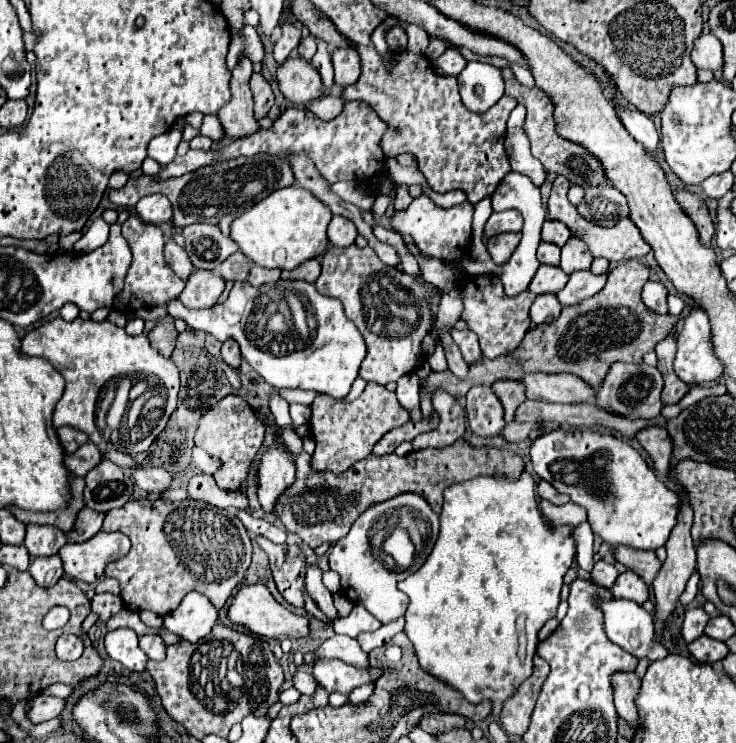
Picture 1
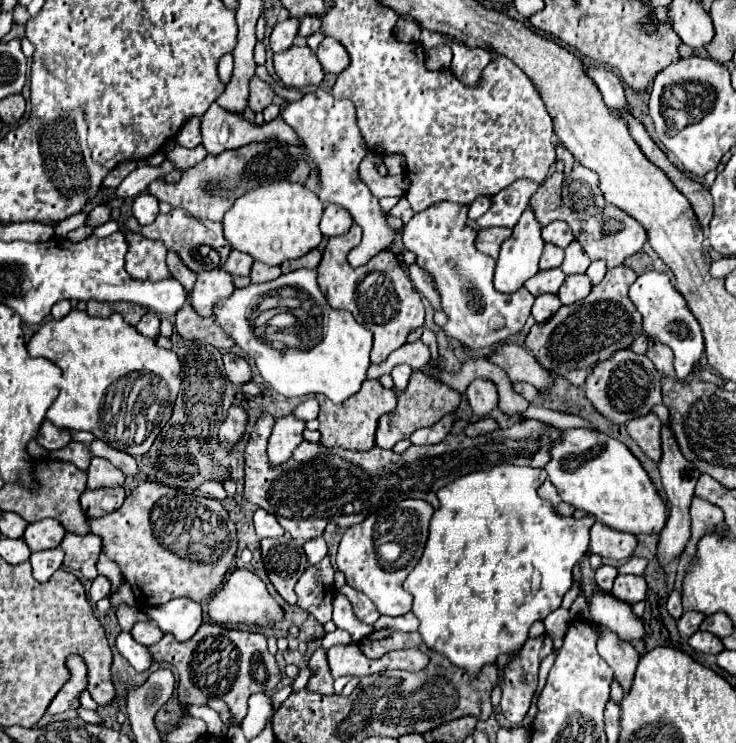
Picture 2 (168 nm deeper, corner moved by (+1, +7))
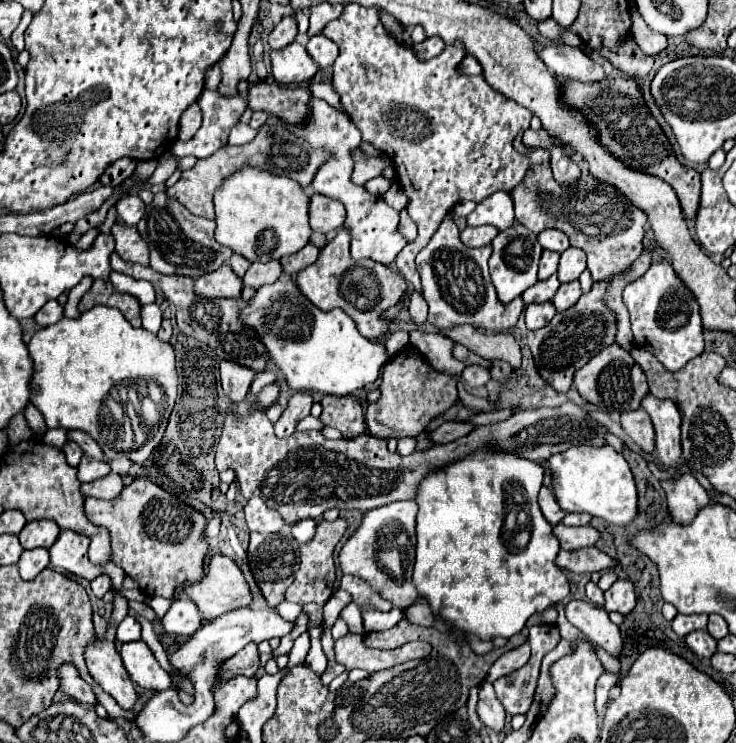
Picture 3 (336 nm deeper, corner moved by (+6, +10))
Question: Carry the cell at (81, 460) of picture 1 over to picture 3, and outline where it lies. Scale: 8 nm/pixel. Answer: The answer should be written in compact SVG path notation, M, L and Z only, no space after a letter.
M66 441L66 445L62 447L62 451L64 451L66 459L68 459L68 465L76 467L76 465L80 463L80 459L82 459L82 449L78 447L78 443L74 443L74 441Z

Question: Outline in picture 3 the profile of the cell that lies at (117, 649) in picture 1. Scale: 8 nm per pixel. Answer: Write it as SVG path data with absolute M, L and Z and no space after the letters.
M142 639L122 643L120 655L122 655L124 667L130 673L134 683L138 683L146 689L156 689L156 691L170 689L172 677L158 665L154 653Z

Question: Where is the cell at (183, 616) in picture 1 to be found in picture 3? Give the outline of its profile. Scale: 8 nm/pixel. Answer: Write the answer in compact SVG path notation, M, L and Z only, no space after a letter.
M176 599L168 613L160 619L166 633L174 633L180 637L190 637L200 627L202 619L198 615L196 605L190 599Z

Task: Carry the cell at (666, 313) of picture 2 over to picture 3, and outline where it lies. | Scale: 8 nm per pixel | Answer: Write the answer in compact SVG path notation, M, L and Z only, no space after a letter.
M668 261L652 263L650 269L624 289L624 305L630 311L636 347L652 351L652 355L672 373L682 369L690 359L704 351L702 321L694 295L678 281Z

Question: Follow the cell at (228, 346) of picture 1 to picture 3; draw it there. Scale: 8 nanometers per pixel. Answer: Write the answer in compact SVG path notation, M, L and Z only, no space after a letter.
M222 361L220 363L220 377L222 377L222 389L224 393L240 403L246 397L246 391L254 379L254 371L250 371L248 367L236 365L234 361Z

